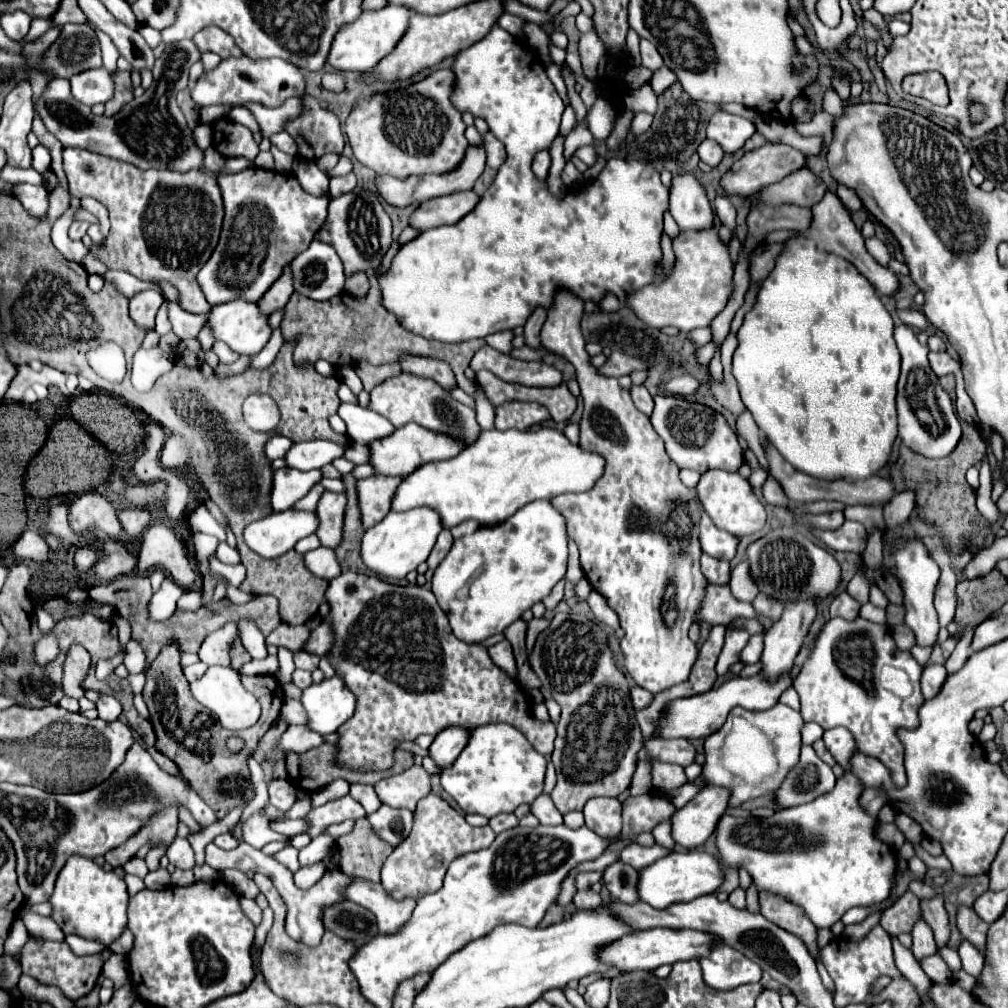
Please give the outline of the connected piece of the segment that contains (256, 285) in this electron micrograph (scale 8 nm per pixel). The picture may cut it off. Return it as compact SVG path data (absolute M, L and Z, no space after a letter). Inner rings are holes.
M259 167L221 175L219 187L225 205L223 229L211 259L197 275L199 287L209 305L221 305L239 297L259 301L281 275L283 265L313 241L315 231L327 217L329 197L313 197L303 191L291 173L275 173Z

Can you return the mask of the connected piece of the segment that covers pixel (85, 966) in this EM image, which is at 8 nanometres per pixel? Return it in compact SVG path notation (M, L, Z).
M29 938L21 952L21 965L23 965L25 975L37 979L43 985L51 985L51 987L61 989L65 993L65 997L79 999L95 987L95 981L97 981L101 967L103 967L103 959L99 955L77 957L75 953L71 953L71 949L65 941L37 941Z

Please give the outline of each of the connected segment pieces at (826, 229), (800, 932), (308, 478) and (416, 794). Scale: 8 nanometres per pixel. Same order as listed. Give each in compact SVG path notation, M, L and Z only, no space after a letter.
M827 191L825 197L823 197L823 201L819 201L811 211L813 211L813 225L811 225L811 229L809 229L807 233L803 233L805 237L811 237L821 249L825 249L825 251L829 251L829 253L835 253L835 255L847 259L849 263L853 263L853 265L857 267L857 271L859 271L861 275L865 275L865 277L875 285L875 289L877 289L881 295L893 297L893 295L899 291L899 287L901 287L899 275L897 275L893 269L879 265L879 263L867 253L867 249L865 249L865 245L863 245L863 235L859 233L859 229L857 229L855 223L851 221L849 211L845 209L845 205L839 201L839 197L837 197L835 193Z
M759 893L759 901L761 901L761 915L763 917L767 917L775 925L779 925L781 929L803 939L805 945L809 947L811 955L813 957L817 955L817 945L815 945L817 927L807 919L807 915L803 913L801 907L797 907L777 895L771 895L771 893Z
M277 469L273 471L273 485L269 505L273 511L287 511L295 501L307 495L307 491L321 479L321 471L299 471L299 469Z
M413 765L399 775L375 783L375 791L385 805L415 809L417 801L431 791L429 773L421 765Z

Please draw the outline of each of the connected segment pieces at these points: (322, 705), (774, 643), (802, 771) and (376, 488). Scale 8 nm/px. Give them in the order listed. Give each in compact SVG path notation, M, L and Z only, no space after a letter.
M337 675L307 687L301 703L307 713L307 727L319 735L335 733L355 711L355 695Z
M795 601L787 605L781 619L767 629L759 671L763 679L779 679L793 667L793 659L809 633L815 613L817 609L811 601Z
M803 745L801 761L787 775L783 785L777 789L775 799L781 807L793 807L809 803L815 797L831 791L835 787L835 775L829 765L825 765L813 747Z
M373 475L357 481L357 499L359 499L363 529L377 525L389 513L389 501L399 481L401 477L383 477L383 475Z

